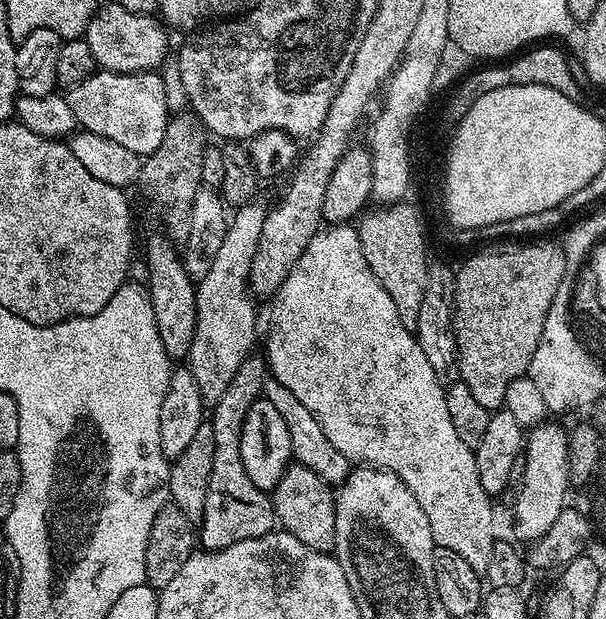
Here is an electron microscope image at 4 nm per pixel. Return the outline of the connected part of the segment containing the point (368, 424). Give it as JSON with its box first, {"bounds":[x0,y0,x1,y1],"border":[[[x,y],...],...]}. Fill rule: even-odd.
{"bounds":[266,222,494,574],"border":[[[332,222],[321,227],[320,231],[314,234],[314,238],[310,238],[310,246],[306,246],[302,258],[298,258],[298,262],[282,282],[282,286],[276,292],[271,304],[272,325],[268,328],[268,352],[266,351],[266,364],[270,369],[271,379],[282,382],[282,386],[286,386],[286,390],[290,390],[290,394],[294,394],[294,398],[298,398],[298,402],[302,402],[302,406],[306,406],[306,410],[310,410],[310,414],[314,414],[314,418],[322,426],[326,438],[330,438],[334,450],[341,452],[349,462],[355,462],[360,466],[382,468],[385,472],[394,473],[412,491],[414,498],[418,500],[418,506],[422,506],[422,510],[430,522],[432,539],[441,549],[461,556],[477,574],[487,573],[494,543],[494,535],[492,536],[493,497],[489,496],[478,478],[478,462],[473,445],[471,443],[468,445],[460,437],[463,436],[461,429],[457,428],[456,423],[452,420],[452,411],[445,385],[440,385],[441,377],[430,366],[420,341],[416,339],[410,328],[408,332],[407,326],[400,321],[402,313],[396,307],[395,300],[390,294],[386,294],[386,290],[370,270],[359,231],[348,222]]]}

